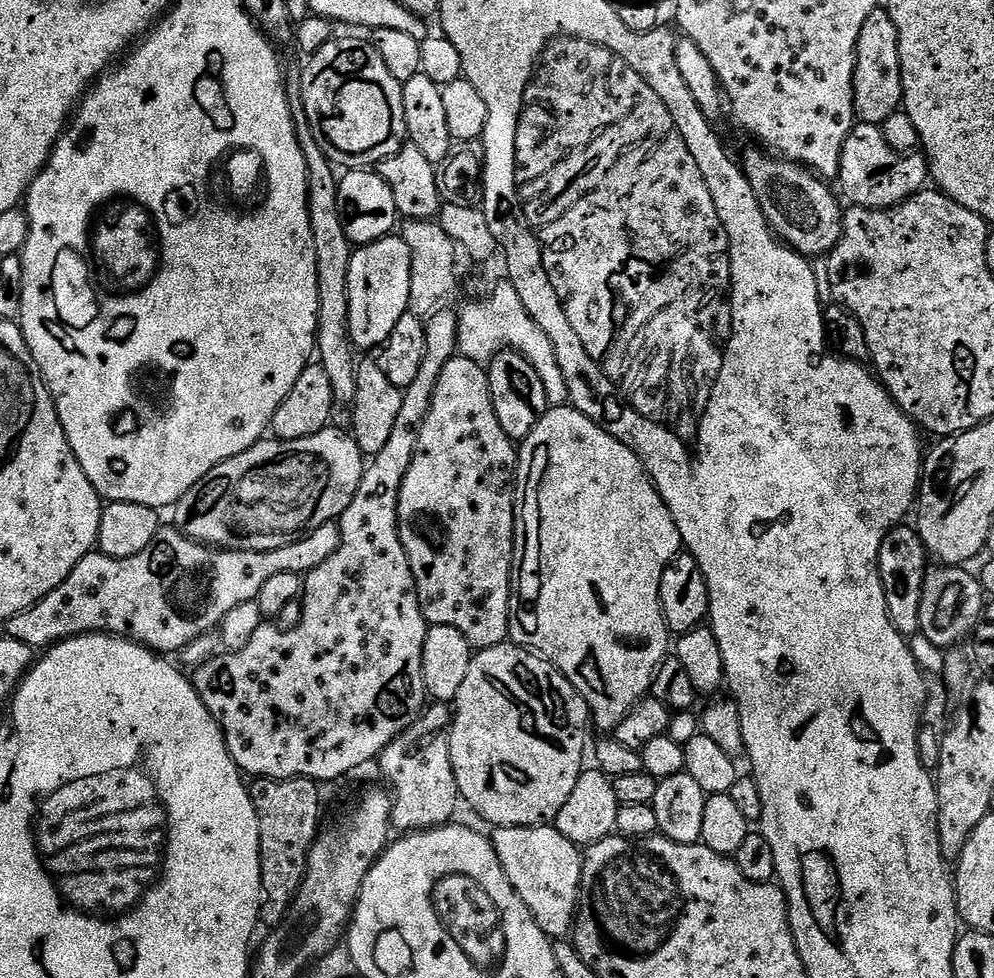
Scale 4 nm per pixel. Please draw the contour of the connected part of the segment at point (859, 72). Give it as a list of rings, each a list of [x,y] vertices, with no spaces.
[[[881,6],[862,22],[862,34],[856,43],[854,66],[854,106],[856,118],[861,124],[884,123],[890,114],[901,111],[904,103],[902,70],[898,54],[898,30],[890,18],[887,7]]]

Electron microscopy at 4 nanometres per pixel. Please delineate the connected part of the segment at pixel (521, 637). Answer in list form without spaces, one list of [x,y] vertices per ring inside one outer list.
[[[552,406],[549,407],[546,415],[540,419],[538,426],[534,426],[534,430],[526,437],[518,448],[518,459],[516,461],[516,549],[512,551],[512,593],[510,594],[510,626],[508,627],[508,635],[511,643],[526,648],[530,652],[536,653],[538,656],[544,657],[548,663],[553,664],[556,669],[568,679],[574,686],[574,690],[578,690],[578,694],[588,703],[590,720],[593,725],[596,724],[601,728],[601,733],[615,733],[616,727],[628,717],[630,710],[634,710],[634,706],[640,703],[651,693],[652,680],[656,676],[660,663],[663,662],[665,656],[670,652],[670,633],[668,623],[664,617],[662,610],[662,602],[660,601],[662,574],[666,570],[666,566],[670,566],[670,562],[675,556],[681,555],[682,545],[680,543],[680,535],[678,534],[678,526],[674,522],[674,518],[670,514],[670,510],[666,506],[666,502],[662,502],[662,498],[658,494],[658,490],[652,484],[652,477],[644,471],[644,463],[638,459],[631,450],[626,446],[622,446],[622,442],[618,442],[618,438],[614,438],[606,430],[602,430],[594,422],[590,422],[590,418],[586,418],[586,414],[582,414],[578,409],[571,406]]]

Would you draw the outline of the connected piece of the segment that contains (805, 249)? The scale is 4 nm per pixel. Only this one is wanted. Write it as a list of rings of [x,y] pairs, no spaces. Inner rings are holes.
[[[756,148],[745,154],[742,167],[772,231],[802,256],[827,257],[844,233],[844,212],[837,193],[832,193],[828,189],[831,187],[815,172]]]

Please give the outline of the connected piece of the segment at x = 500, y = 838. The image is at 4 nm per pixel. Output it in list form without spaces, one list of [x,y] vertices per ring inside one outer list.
[[[537,826],[535,828],[501,828],[495,829],[490,839],[498,854],[498,862],[502,862],[502,870],[506,870],[506,878],[514,890],[518,890],[518,898],[526,902],[530,914],[538,922],[538,926],[550,938],[564,938],[572,931],[576,923],[576,910],[580,906],[580,883],[582,882],[581,849],[574,842],[567,840],[554,826]]]

